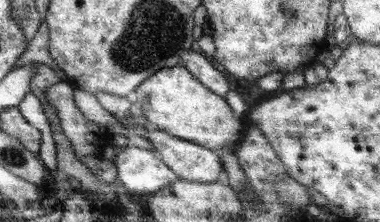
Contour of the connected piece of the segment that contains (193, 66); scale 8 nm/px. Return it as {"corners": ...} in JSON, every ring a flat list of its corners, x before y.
{"corners":[[191,51,186,58,185,67,205,87,211,89,216,95,226,98,227,92,229,92,229,81,225,78,225,75,213,67,213,63,209,61,208,56,203,53]]}

